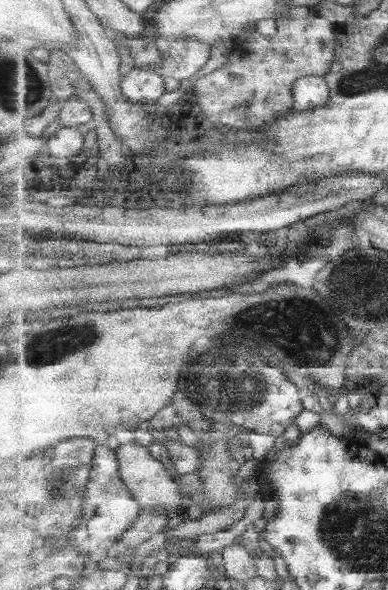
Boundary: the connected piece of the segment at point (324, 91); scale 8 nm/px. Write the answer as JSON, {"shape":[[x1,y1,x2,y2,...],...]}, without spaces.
{"shape":[[323,76,300,78,292,91,296,110,315,110,330,99,330,88]]}

